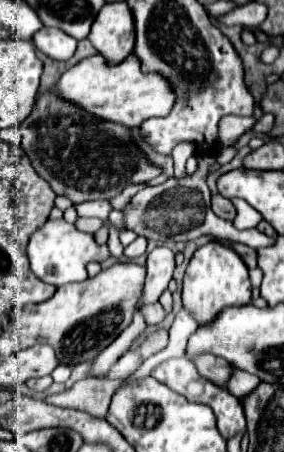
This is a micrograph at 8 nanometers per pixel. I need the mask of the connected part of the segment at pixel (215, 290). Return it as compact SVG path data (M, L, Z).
M210 241L194 253L184 275L182 305L196 319L198 327L210 325L222 309L248 305L250 299L252 285L248 279L248 269L230 247L222 247L218 241Z

